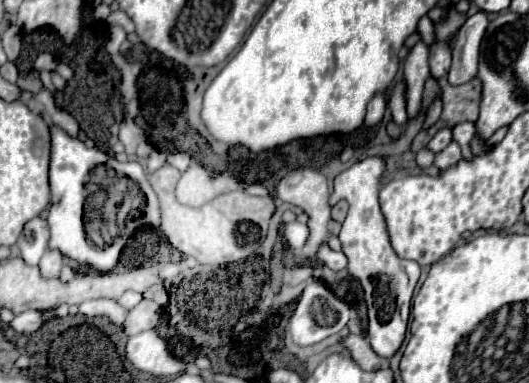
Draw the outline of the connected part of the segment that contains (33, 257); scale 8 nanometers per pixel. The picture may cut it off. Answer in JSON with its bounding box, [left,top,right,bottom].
[17,216,49,266]

